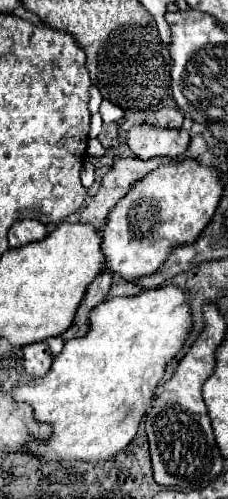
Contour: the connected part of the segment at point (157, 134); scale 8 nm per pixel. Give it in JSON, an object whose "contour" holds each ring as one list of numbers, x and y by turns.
{"contour":[[134,123,126,135,126,145,136,157,152,159,158,155,178,157,186,151,190,143,188,131,180,129,160,129,146,123]]}

